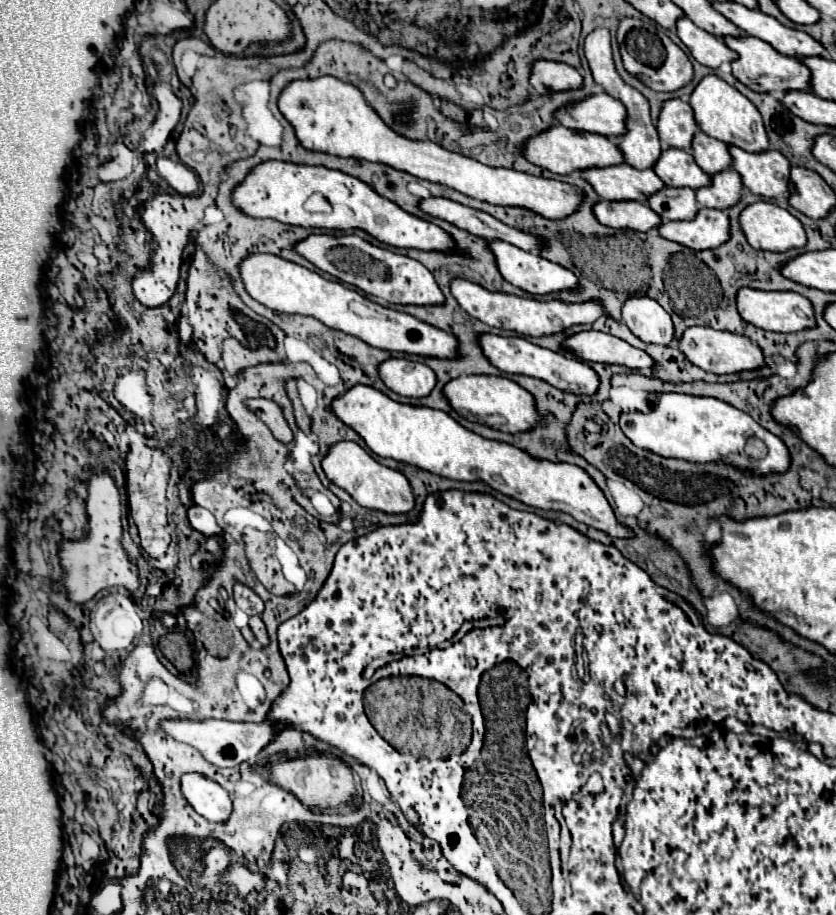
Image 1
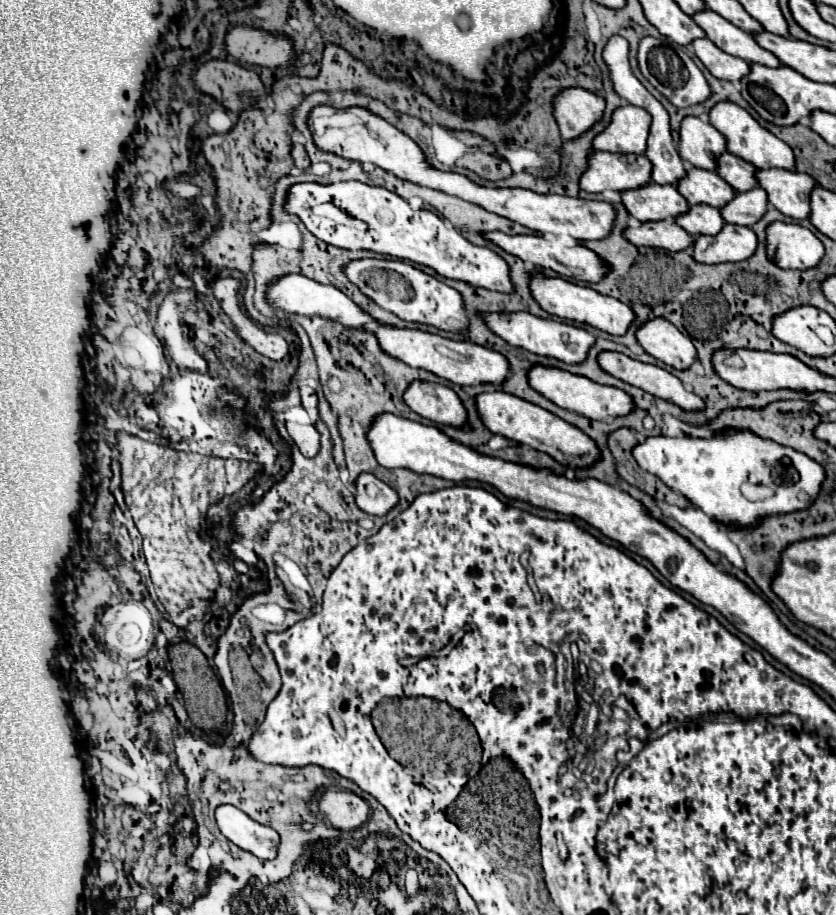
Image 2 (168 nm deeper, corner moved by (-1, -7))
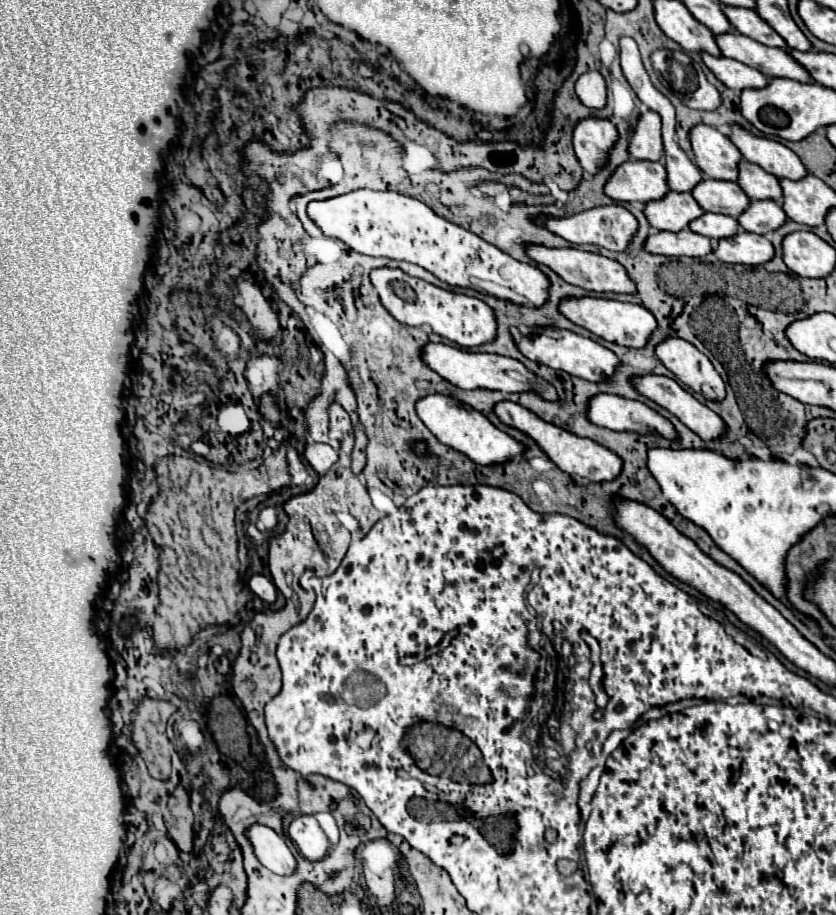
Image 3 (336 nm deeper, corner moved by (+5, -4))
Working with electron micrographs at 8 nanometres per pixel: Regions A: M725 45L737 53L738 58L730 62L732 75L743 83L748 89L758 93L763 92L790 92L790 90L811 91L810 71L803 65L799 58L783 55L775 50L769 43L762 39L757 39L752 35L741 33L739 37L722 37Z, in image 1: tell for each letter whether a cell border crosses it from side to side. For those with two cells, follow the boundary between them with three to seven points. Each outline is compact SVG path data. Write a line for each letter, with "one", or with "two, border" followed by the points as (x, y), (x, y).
A: one

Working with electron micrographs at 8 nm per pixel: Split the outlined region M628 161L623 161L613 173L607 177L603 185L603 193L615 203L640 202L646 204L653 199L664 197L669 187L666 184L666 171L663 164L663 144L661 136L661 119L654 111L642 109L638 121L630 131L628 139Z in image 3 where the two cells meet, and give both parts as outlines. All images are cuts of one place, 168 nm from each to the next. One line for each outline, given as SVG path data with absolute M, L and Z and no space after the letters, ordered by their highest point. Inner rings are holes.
M642 109L628 139L629 158L658 161L663 158L661 119L654 111Z
M629 158L616 167L603 185L603 193L615 203L640 202L646 204L661 199L669 187L663 160L645 161Z

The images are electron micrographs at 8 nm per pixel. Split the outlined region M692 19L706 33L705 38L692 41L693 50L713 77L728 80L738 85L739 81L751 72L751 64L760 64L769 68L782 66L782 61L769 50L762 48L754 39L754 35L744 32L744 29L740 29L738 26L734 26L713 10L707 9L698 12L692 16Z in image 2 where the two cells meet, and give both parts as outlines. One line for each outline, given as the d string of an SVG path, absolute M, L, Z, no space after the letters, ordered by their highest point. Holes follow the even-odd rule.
M713 10L698 12L692 19L704 30L706 37L723 52L737 56L748 64L760 64L769 68L782 66L782 61L769 50L762 48L754 39L754 35L734 26Z
M707 37L692 41L693 50L709 73L721 80L728 80L738 85L751 72L751 64L720 50Z

